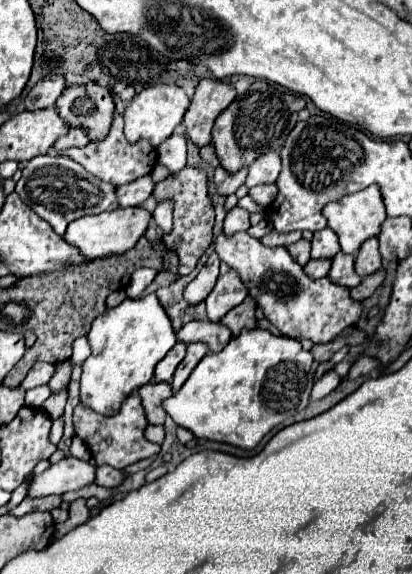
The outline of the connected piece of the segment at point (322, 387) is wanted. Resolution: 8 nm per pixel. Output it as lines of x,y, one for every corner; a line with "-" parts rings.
335,370
327,372
327,374
325,374
321,380
317,380
317,384
313,386
311,398
313,398
313,400
321,400
321,398
325,398
327,394
331,394
331,392
339,386
339,382
341,382
341,378
339,378
339,374
337,374

